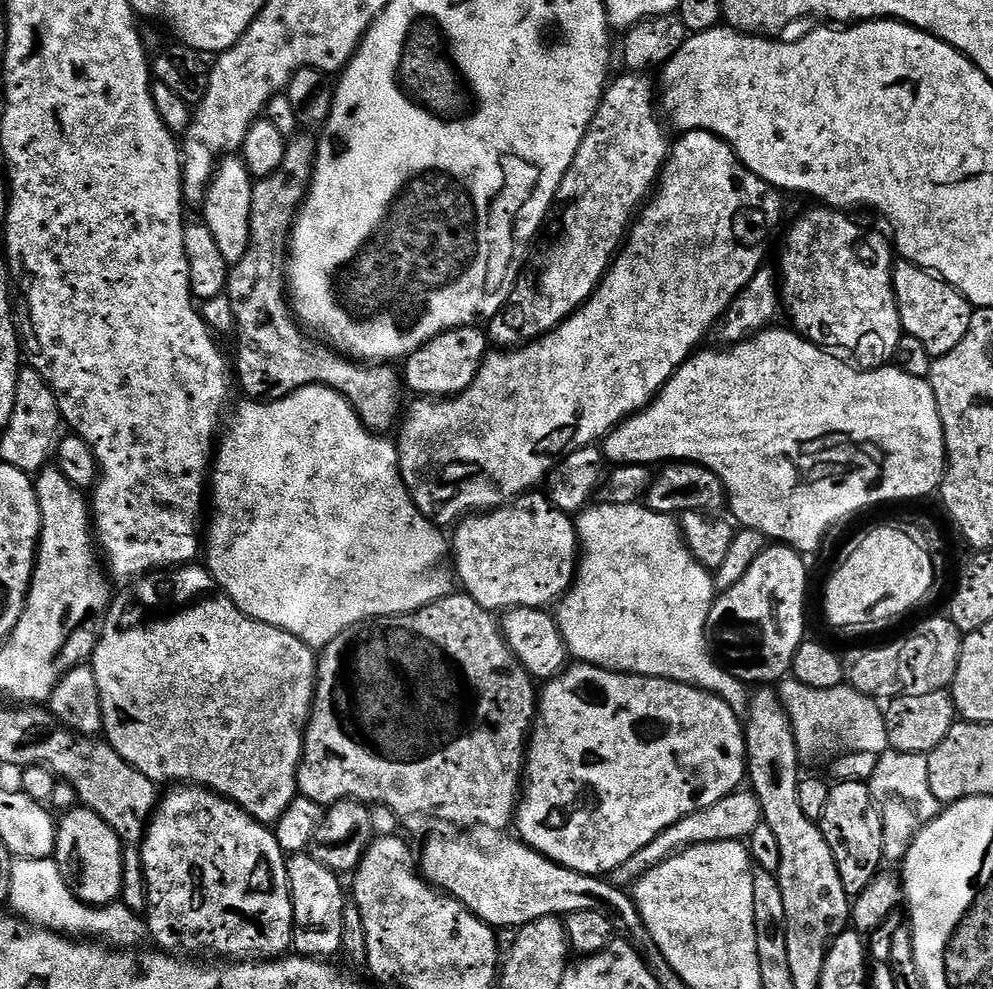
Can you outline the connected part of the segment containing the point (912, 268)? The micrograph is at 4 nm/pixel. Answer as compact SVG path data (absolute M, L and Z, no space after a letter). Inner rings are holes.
M897 259L892 266L893 290L897 298L900 327L917 341L933 358L950 354L962 338L970 330L970 322L974 305L951 284L931 273L926 268L920 268L912 261Z

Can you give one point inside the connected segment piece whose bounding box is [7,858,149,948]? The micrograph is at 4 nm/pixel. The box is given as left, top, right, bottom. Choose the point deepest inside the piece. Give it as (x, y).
(37, 890)

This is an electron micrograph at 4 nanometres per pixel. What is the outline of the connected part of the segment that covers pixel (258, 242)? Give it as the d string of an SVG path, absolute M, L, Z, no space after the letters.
M303 134L291 137L282 166L268 176L259 177L252 185L250 242L243 258L231 265L226 289L227 299L232 299L236 328L240 331L234 368L238 373L239 387L241 384L248 395L245 397L253 401L286 396L310 384L325 384L352 403L367 428L384 434L402 416L400 376L395 372L395 367L387 364L358 365L357 361L337 352L327 343L315 344L304 337L304 330L290 307L290 291L286 283L290 237L304 197L312 186L317 147L313 137L312 140Z

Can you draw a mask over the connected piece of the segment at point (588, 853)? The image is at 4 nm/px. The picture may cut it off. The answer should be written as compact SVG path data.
M583 662L565 667L559 675L545 683L538 700L538 711L526 748L526 759L522 769L522 795L514 817L514 826L521 834L523 843L540 852L556 864L581 872L587 876L600 876L628 864L640 851L648 850L651 844L669 829L675 829L680 821L703 808L714 806L736 792L745 783L748 770L748 752L745 744L745 729L738 717L737 709L731 708L725 700L712 692L704 692L693 684L677 680L663 680L657 676L634 676L623 672L610 672L607 668L596 668Z

